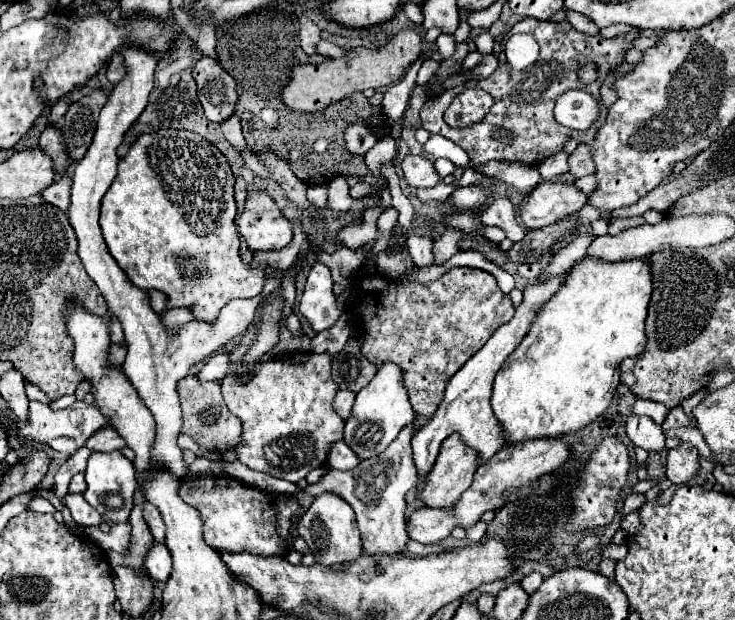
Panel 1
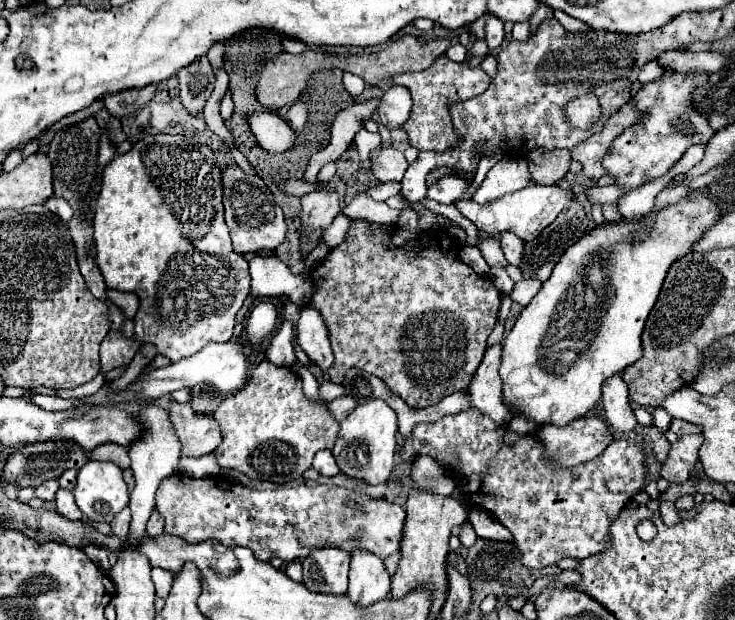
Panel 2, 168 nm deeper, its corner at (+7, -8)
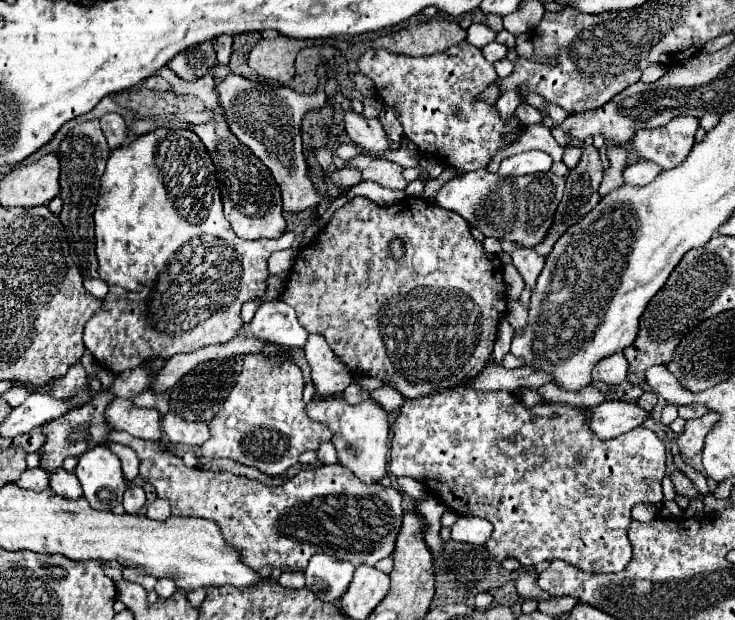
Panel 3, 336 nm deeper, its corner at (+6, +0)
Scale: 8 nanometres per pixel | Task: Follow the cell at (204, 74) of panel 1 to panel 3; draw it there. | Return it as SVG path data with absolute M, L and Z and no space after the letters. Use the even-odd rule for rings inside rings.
M202 42L194 48L188 48L186 52L180 52L176 58L168 62L168 68L182 80L194 82L200 76L206 76L212 66L216 64L216 52L212 48L212 42Z

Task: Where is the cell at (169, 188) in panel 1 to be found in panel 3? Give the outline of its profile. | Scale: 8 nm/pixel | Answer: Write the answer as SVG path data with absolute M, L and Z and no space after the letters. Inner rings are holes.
M158 128L158 130L152 130L148 134L138 136L134 142L120 146L120 148L110 152L104 176L100 178L100 196L98 196L98 204L96 204L96 254L98 254L98 262L100 262L100 278L110 286L110 292L104 298L106 310L100 310L84 328L86 350L98 360L100 366L104 366L110 372L120 374L124 370L132 370L136 366L142 366L144 362L150 362L154 358L168 360L174 354L184 354L184 352L188 354L188 352L200 350L200 348L210 346L210 344L220 344L220 342L230 340L232 334L242 324L240 306L246 300L260 298L264 294L266 278L268 278L266 260L270 258L270 254L276 250L286 250L286 248L294 246L294 242L300 246L304 246L306 242L310 244L312 238L316 238L324 228L326 228L326 224L320 224L320 218L316 218L304 226L302 238L296 238L296 234L292 230L292 232L282 234L276 240L240 240L240 238L236 238L228 220L222 214L222 198L220 198L218 182L216 182L216 168L212 164L208 150L204 148L204 142L192 130L180 130L180 128L176 128L176 130Z

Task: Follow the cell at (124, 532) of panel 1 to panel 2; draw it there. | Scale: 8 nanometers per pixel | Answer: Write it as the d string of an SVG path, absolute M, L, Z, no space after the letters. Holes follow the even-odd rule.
M123 508L111 522L111 532L115 532L115 536L125 536L129 532L129 522L131 522L131 510Z

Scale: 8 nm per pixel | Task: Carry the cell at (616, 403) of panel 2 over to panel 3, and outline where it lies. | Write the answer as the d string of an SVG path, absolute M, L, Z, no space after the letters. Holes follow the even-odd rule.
M612 354L604 360L600 360L594 366L594 380L600 380L604 384L610 386L618 386L626 380L626 372L628 372L628 362L624 358L624 354Z

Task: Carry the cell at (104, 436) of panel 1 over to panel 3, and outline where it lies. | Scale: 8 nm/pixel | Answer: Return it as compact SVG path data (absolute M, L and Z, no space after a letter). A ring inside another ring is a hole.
M110 442L108 448L120 458L126 480L134 480L134 478L138 476L138 458L136 458L136 452L134 452L130 446L116 444L116 442Z

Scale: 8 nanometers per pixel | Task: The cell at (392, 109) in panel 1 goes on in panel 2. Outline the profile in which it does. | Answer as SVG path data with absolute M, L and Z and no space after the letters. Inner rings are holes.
M371 98L363 104L351 104L349 108L341 110L337 114L337 118L333 120L333 126L331 126L331 142L327 144L327 148L323 148L311 156L311 160L307 164L305 180L309 180L309 182L315 180L319 170L327 162L335 162L347 150L353 136L363 128L363 122L371 118L371 112L375 112L377 106L379 106L379 98Z

